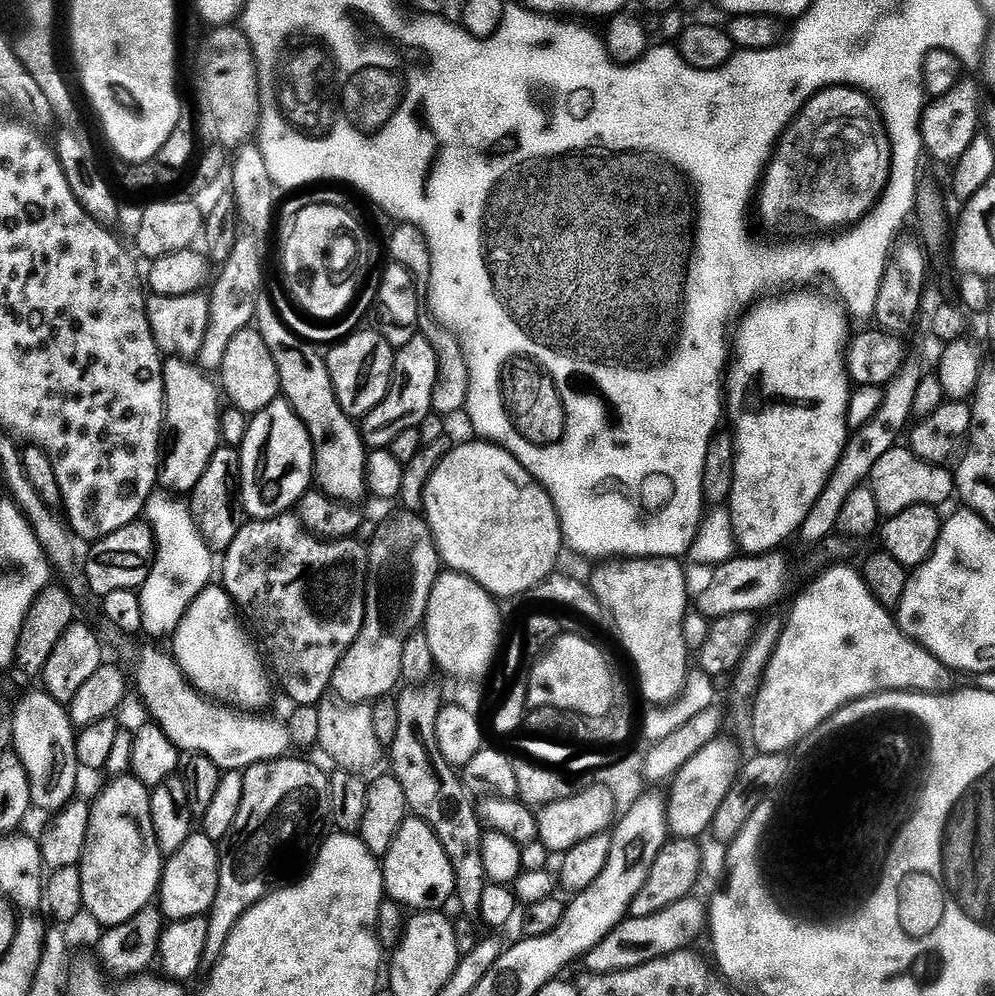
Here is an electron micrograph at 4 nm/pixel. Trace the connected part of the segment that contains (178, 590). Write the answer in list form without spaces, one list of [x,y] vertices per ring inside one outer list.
[[[168,494],[148,497],[146,518],[156,534],[156,561],[146,585],[146,610],[142,614],[142,622],[143,631],[152,636],[167,637],[175,632],[194,598],[198,598],[202,589],[213,583],[214,553],[196,529],[189,505],[180,500],[183,499]]]

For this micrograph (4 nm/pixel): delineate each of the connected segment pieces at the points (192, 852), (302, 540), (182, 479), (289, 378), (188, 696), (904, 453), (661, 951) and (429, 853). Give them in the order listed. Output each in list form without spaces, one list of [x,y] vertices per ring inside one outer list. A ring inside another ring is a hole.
[[[196,830],[173,856],[164,861],[164,872],[160,875],[158,907],[168,922],[190,920],[212,911],[212,903],[218,894],[218,866],[220,850],[217,841]]]
[[[285,514],[275,516],[272,520],[249,519],[247,522],[241,523],[234,542],[230,542],[228,551],[223,553],[224,580],[222,580],[222,587],[228,591],[233,604],[238,606],[239,615],[243,617],[247,627],[254,633],[255,639],[270,665],[270,672],[275,683],[279,687],[280,684],[284,687],[285,692],[295,705],[317,705],[323,699],[325,695],[323,692],[327,693],[329,691],[332,676],[336,673],[336,669],[340,667],[340,660],[361,631],[361,623],[364,620],[364,594],[366,591],[366,548],[363,543],[359,544],[358,541],[359,539],[356,538],[335,542],[321,540],[305,530],[295,515]]]
[[[184,358],[164,360],[166,451],[158,469],[158,484],[168,494],[190,494],[194,486],[198,486],[202,474],[206,474],[210,458],[214,458],[216,451],[222,447],[220,438],[222,400],[218,395],[217,385],[213,381],[212,385],[190,364],[193,363]]]
[[[277,311],[274,318],[262,318],[262,322],[254,324],[260,329],[266,347],[270,349],[270,354],[278,366],[283,399],[291,404],[312,439],[315,487],[319,489],[326,486],[323,493],[325,496],[331,496],[333,500],[353,506],[359,505],[359,500],[368,492],[364,438],[360,434],[357,421],[344,413],[334,394],[325,353],[320,353],[314,345],[307,344],[302,337],[295,336],[284,322],[281,313]],[[300,388],[308,388],[314,394],[300,394]]]
[[[148,648],[137,655],[134,664],[149,672],[140,696],[155,724],[185,753],[206,754],[224,772],[239,772],[252,764],[287,757],[290,743],[287,727],[276,720],[262,720],[254,714],[241,714],[201,696],[176,666],[167,651]]]
[[[908,446],[890,448],[886,454],[882,454],[882,458],[874,462],[872,475],[866,484],[873,492],[879,515],[884,518],[902,514],[902,510],[910,510],[910,506],[919,504],[941,506],[954,496],[953,473],[947,467],[918,458]]]
[[[696,894],[683,896],[678,902],[666,906],[657,912],[651,912],[646,918],[629,915],[598,946],[594,946],[586,957],[589,969],[596,972],[613,972],[621,968],[637,968],[639,964],[655,959],[657,956],[669,956],[693,947],[700,935],[705,935],[710,924],[710,912]]]
[[[409,818],[398,830],[388,853],[382,857],[384,869],[384,891],[397,904],[416,912],[435,912],[443,909],[448,899],[452,900],[455,888],[454,870],[451,869],[450,859],[443,850],[442,843],[435,836],[434,830],[424,820]]]

